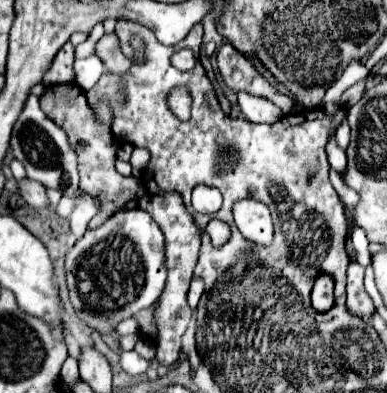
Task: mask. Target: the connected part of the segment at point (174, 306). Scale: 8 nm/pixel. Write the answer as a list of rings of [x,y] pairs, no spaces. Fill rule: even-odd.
[[[145,196],[139,200],[139,208],[147,210],[153,220],[159,224],[163,236],[165,236],[165,268],[167,268],[167,282],[163,288],[163,294],[159,296],[153,322],[157,326],[155,346],[157,346],[157,360],[161,364],[171,366],[181,352],[181,336],[185,334],[189,322],[191,322],[191,308],[187,306],[187,290],[193,276],[193,268],[197,264],[197,252],[199,252],[199,228],[195,228],[191,214],[187,212],[183,200],[179,196]]]

